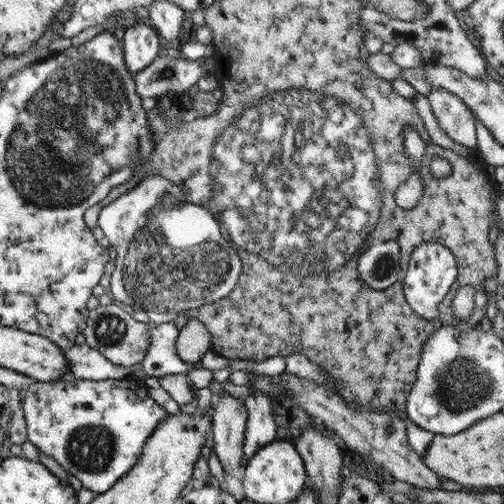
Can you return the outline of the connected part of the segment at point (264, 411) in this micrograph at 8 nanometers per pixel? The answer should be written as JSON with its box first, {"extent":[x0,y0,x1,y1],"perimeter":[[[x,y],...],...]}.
{"extent":[243,390,276,466],"perimeter":[[[251,390],[250,395],[246,395],[243,402],[247,405],[249,419],[247,420],[246,440],[244,443],[245,466],[258,450],[275,440],[276,418],[274,418],[274,408],[272,400],[262,391]]]}

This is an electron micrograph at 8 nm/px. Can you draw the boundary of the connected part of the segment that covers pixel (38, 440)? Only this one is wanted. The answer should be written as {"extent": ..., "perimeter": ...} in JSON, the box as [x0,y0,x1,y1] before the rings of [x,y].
{"extent":[19,376,170,495],"perimeter":[[[133,376],[102,381],[68,378],[56,383],[36,382],[21,393],[19,405],[24,409],[28,441],[45,455],[52,456],[67,474],[73,474],[84,488],[101,495],[110,491],[142,458],[147,441],[170,413],[148,392],[144,381]]]}

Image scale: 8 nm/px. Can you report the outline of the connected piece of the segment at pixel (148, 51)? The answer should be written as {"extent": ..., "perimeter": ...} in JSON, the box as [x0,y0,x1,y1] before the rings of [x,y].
{"extent":[119,24,162,72],"perimeter":[[[134,24],[121,29],[119,36],[122,38],[124,58],[127,68],[131,72],[140,72],[150,67],[155,58],[162,39],[156,29],[143,24]]]}

